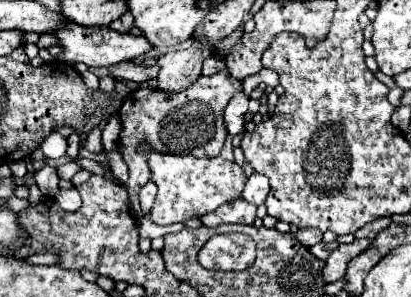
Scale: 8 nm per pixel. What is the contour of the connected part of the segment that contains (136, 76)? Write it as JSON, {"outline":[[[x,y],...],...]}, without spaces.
{"outline":[[[122,62],[118,66],[110,66],[110,76],[120,78],[124,82],[144,82],[144,80],[156,78],[158,72],[160,72],[158,66],[144,68],[144,66],[134,64],[134,62]]]}

